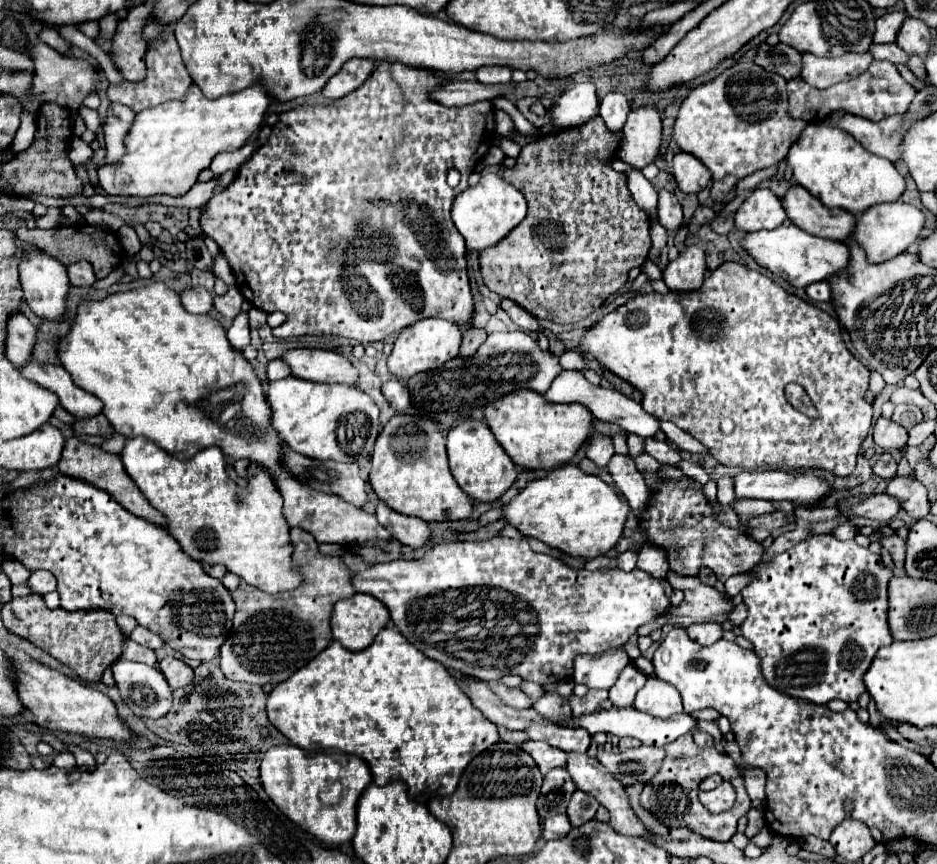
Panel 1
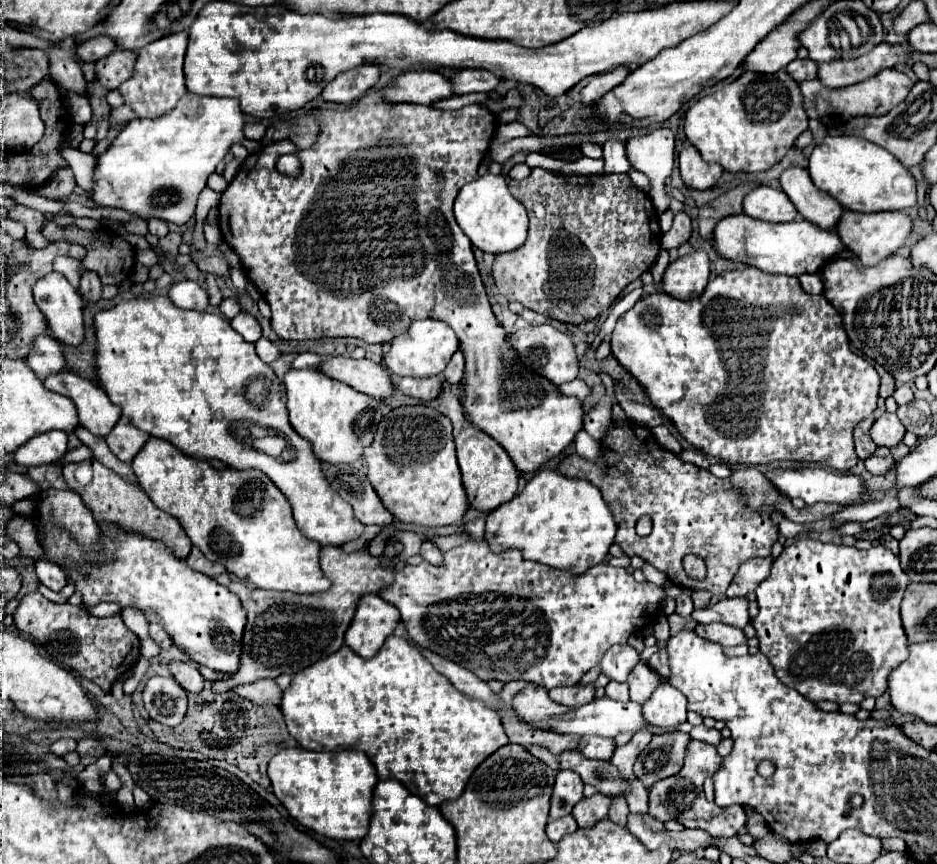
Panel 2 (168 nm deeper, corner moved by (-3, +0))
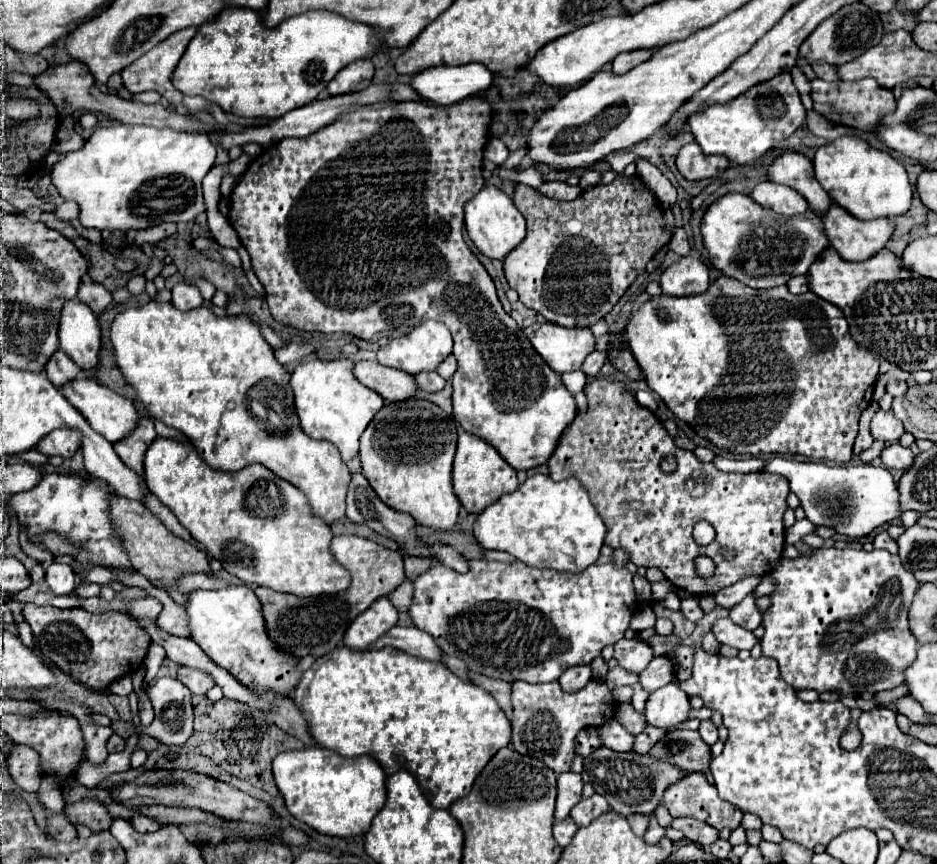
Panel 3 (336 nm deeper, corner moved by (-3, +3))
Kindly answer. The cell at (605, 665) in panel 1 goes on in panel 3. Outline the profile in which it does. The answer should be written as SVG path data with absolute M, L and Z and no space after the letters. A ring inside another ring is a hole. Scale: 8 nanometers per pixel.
M637 638L619 640L615 644L615 654L613 654L613 658L619 662L619 666L623 670L635 672L635 674L639 674L653 660L653 656L655 654L653 654L651 646L645 642L639 642Z

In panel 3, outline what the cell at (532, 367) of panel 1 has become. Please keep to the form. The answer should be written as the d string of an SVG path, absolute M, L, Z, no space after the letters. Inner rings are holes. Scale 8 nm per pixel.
M545 322L531 324L523 332L537 354L557 374L581 370L587 354L595 350L595 338L589 328L565 328L553 322Z

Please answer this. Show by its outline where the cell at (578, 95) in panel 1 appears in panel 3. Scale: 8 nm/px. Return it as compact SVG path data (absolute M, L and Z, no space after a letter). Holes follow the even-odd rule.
M649 50L649 52L625 52L625 54L617 56L613 60L613 74L625 74L625 72L629 72L631 68L635 68L641 62L649 60L651 54L653 54L653 50Z

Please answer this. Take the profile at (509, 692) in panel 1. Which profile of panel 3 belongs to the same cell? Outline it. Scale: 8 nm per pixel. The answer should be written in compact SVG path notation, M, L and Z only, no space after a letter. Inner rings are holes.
M591 680L583 690L565 694L559 682L513 682L513 746L525 756L543 760L553 772L567 772L575 754L575 736L581 728L601 726L609 722L611 714L607 702L611 700L609 688L603 682Z

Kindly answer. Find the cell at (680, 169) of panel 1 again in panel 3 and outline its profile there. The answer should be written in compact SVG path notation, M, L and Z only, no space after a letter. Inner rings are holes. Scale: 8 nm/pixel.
M697 142L683 146L677 154L677 170L687 180L705 180L723 174L729 166L725 156L705 156Z

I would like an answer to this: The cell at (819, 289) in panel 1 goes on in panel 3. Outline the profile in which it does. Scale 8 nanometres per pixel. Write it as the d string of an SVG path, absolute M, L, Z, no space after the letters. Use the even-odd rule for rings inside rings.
M795 276L793 280L789 280L787 288L791 290L791 294L803 294L809 290L809 278L807 276Z

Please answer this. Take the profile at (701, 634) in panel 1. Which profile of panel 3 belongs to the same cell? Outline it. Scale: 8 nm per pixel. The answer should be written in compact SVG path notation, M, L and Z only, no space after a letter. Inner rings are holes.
M719 618L713 624L713 634L717 638L719 644L727 644L733 646L737 650L751 650L757 644L757 638L753 636L753 632L741 628L739 624L735 624L731 618Z

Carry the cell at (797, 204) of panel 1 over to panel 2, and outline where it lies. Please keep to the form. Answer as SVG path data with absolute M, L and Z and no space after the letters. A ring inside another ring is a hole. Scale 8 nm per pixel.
M791 165L781 173L779 183L803 219L817 223L821 229L833 229L837 225L843 207L831 195L813 185L807 169Z

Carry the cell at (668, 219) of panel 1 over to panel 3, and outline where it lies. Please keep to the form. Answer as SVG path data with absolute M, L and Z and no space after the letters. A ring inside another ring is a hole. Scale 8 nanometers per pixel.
M681 226L681 228L675 228L673 238L671 238L671 242L669 242L669 248L671 248L675 254L679 254L679 256L687 256L687 254L691 254L691 246L689 246L687 232L685 232L683 226Z

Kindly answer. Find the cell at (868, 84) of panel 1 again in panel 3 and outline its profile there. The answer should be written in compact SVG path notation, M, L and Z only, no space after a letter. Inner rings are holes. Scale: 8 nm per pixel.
M819 78L811 80L811 100L813 110L825 116L829 122L853 126L859 130L871 130L879 120L895 110L895 96L891 88L881 88L873 78L863 78L859 82L823 82Z

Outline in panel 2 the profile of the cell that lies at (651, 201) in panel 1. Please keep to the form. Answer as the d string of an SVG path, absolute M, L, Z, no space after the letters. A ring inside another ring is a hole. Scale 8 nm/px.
M611 139L605 143L605 147L603 147L603 161L605 161L603 173L627 173L631 169L631 163L627 161L623 149L625 149L625 143L617 141L617 139Z

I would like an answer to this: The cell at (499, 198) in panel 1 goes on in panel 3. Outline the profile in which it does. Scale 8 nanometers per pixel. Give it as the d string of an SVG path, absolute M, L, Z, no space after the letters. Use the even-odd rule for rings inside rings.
M487 184L465 204L465 230L481 254L503 260L525 238L525 218L501 188Z

